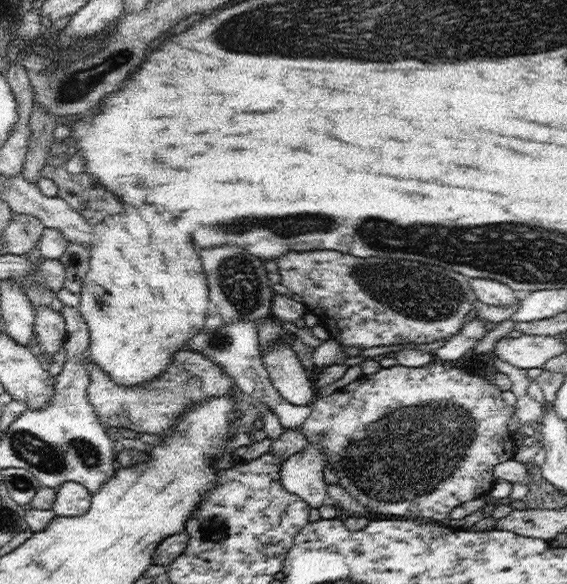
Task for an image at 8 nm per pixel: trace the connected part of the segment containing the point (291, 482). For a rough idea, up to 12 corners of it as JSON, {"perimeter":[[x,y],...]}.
{"perimeter":[[320,444],[282,462],[281,485],[311,507],[329,501]]}

